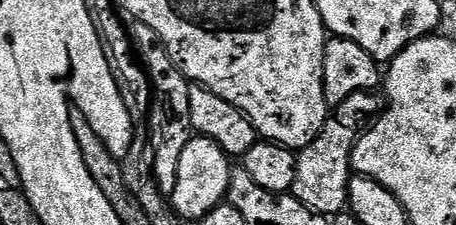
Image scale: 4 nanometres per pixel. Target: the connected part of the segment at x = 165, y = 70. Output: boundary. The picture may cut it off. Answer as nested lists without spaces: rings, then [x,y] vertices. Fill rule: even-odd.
[[[138,21],[129,27],[131,42],[141,56],[145,74],[151,80],[151,110],[149,112],[149,170],[155,177],[159,192],[170,197],[177,189],[177,165],[185,145],[193,138],[189,121],[189,89],[192,84],[187,76],[179,72],[179,67],[167,55],[167,48],[159,42],[159,34],[149,25]]]

